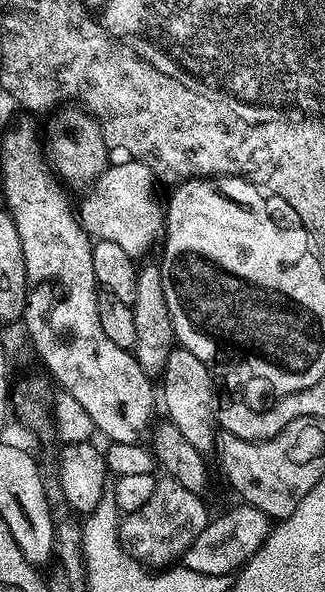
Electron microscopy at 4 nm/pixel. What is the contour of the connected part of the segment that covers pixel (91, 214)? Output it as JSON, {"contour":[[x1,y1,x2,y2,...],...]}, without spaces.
{"contour":[[114,162,96,176,93,200,79,207,79,218,82,227,94,240,115,241,125,255,140,261,153,246,158,246,165,229,165,212,162,200,160,203,153,192,153,170,145,163,125,162,129,163]]}

